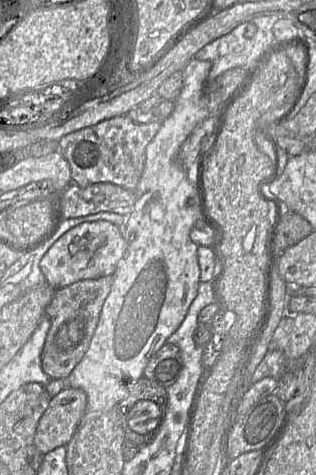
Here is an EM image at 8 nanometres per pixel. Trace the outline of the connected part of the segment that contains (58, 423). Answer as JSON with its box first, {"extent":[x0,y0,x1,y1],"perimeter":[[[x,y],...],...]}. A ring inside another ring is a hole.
{"extent":[34,388,87,453],"perimeter":[[[67,388],[53,396],[38,422],[34,444],[42,453],[66,446],[86,412],[87,396],[83,390]]]}

